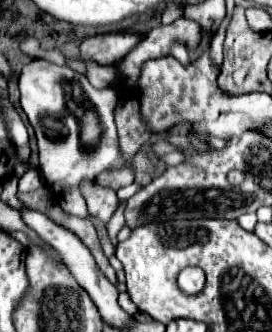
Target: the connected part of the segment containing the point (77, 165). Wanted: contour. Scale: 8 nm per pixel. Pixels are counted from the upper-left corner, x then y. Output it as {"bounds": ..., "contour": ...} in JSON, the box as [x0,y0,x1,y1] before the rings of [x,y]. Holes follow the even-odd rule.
{"bounds":[19,60,125,196],"contour":[[[33,60],[23,66],[23,72],[19,76],[19,88],[21,88],[21,108],[29,118],[29,124],[35,130],[37,146],[39,146],[39,162],[41,172],[47,174],[47,184],[51,186],[55,196],[61,196],[69,186],[79,186],[83,178],[93,180],[99,172],[115,166],[123,166],[125,160],[119,154],[119,140],[113,120],[113,110],[117,104],[117,92],[113,88],[97,90],[89,84],[89,80],[69,66],[57,66],[47,60]],[[65,84],[79,84],[83,94],[93,104],[99,122],[103,126],[103,132],[99,136],[99,142],[95,146],[83,146],[79,136],[79,120],[67,110],[65,104]]]}

